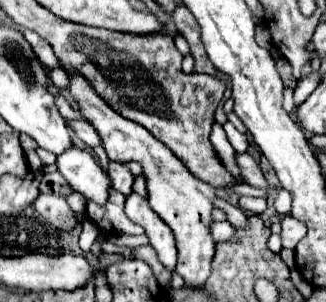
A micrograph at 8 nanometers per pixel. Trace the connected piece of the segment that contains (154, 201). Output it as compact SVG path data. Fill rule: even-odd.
M78 74L70 76L68 90L78 100L80 112L86 116L86 120L98 130L108 158L124 164L130 160L142 164L144 176L148 180L150 208L170 226L170 230L176 236L176 248L178 248L176 272L186 280L186 286L202 286L210 276L210 266L214 258L216 240L212 238L210 224L212 224L214 200L218 196L216 188L194 178L166 146L162 146L152 134L146 132L144 126L126 120L116 110L112 110L82 76Z

